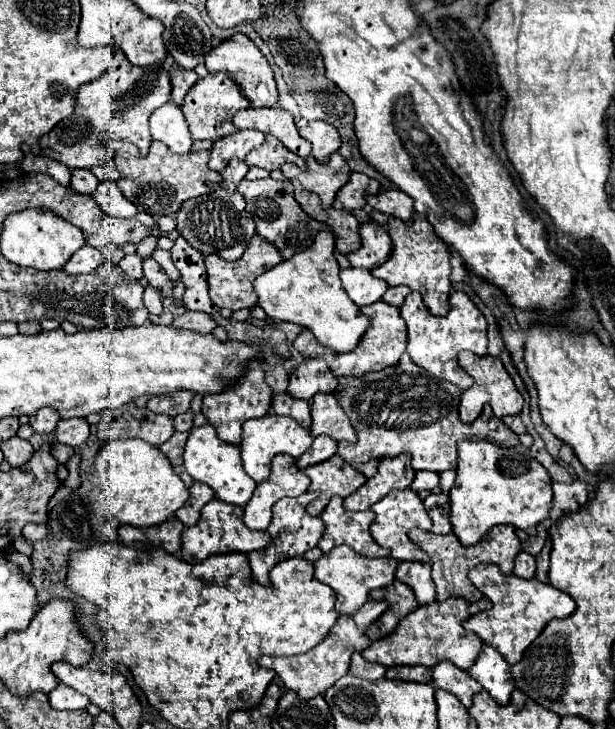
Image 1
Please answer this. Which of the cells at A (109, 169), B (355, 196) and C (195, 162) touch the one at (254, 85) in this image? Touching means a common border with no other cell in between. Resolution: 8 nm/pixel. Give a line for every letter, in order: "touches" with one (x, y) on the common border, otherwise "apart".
A: apart
B: apart
C: apart

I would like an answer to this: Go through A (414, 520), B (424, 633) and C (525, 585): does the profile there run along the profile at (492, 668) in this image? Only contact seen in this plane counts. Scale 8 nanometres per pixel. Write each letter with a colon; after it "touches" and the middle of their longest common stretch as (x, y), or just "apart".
A: apart
B: touches (477, 656)
C: touches (498, 652)

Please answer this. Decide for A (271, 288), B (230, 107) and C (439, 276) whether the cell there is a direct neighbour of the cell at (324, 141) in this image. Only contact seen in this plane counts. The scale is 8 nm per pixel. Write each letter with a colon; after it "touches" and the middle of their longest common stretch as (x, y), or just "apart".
A: apart
B: apart
C: apart

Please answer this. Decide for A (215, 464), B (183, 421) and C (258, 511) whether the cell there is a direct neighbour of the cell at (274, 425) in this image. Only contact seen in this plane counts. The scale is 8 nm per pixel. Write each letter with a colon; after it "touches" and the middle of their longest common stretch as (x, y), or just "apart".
A: touches (244, 468)
B: apart
C: touches (271, 464)

